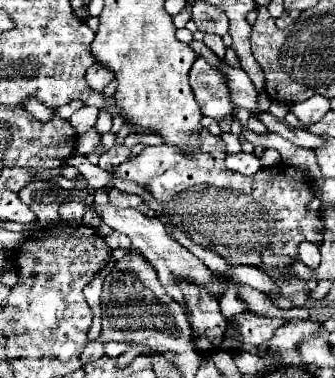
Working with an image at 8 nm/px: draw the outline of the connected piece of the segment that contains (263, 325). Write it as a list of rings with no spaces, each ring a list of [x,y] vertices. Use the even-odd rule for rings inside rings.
[[[241,313],[235,319],[243,343],[253,343],[253,345],[271,339],[273,331],[277,331],[277,327],[287,323],[287,319],[267,319],[265,315],[249,315],[249,313]]]

